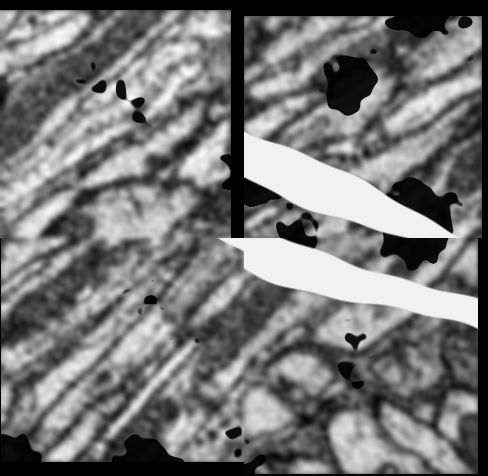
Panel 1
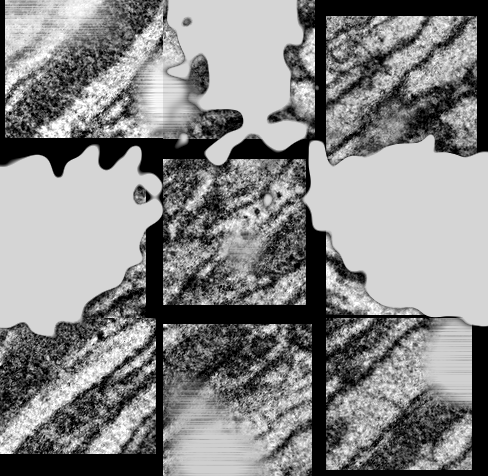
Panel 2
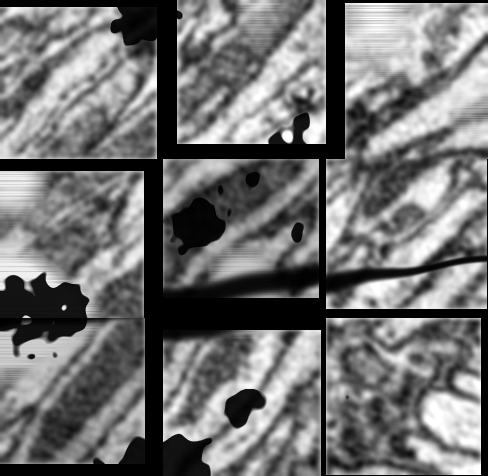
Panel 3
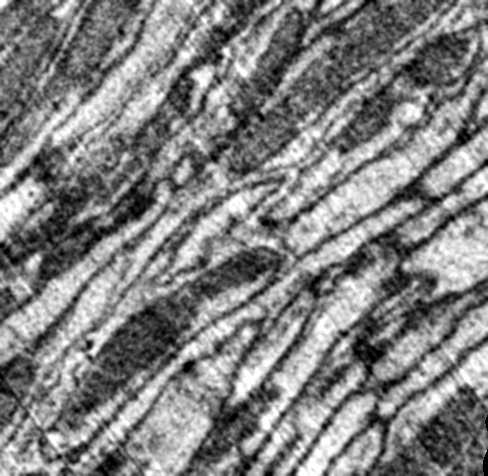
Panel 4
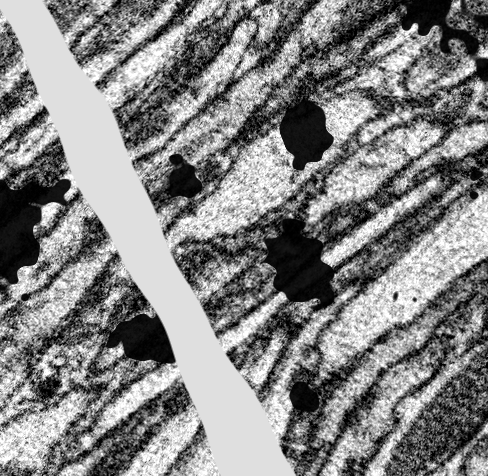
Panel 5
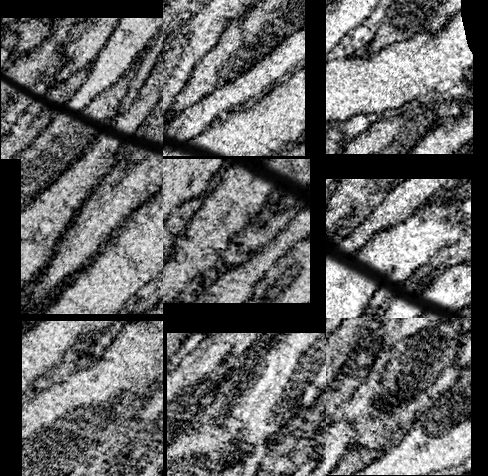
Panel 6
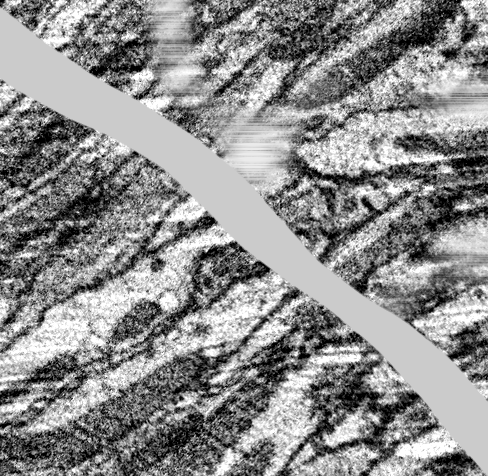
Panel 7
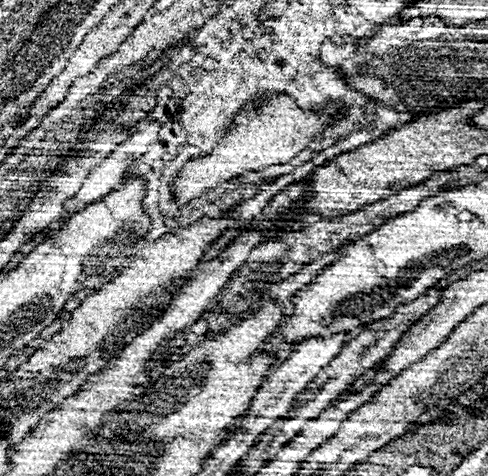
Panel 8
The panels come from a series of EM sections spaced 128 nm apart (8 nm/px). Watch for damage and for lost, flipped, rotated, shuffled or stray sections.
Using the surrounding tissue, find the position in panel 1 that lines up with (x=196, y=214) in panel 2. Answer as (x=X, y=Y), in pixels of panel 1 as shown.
(x=368, y=104)

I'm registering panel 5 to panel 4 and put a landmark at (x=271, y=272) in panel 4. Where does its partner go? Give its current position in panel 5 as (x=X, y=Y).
(x=331, y=209)

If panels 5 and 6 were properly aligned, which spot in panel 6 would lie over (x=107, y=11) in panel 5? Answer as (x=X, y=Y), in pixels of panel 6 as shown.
(x=53, y=34)

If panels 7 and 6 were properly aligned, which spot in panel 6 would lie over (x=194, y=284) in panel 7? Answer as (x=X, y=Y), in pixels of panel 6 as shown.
(x=197, y=175)

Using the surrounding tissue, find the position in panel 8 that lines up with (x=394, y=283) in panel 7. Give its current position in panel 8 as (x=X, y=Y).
(x=348, y=213)

